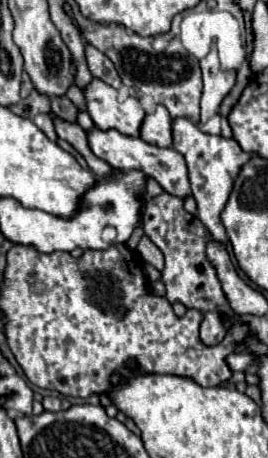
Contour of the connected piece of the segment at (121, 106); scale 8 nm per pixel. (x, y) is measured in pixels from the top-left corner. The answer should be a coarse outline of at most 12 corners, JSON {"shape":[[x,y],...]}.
{"shape":[[93,79],[83,91],[93,123],[139,137],[145,109]]}

